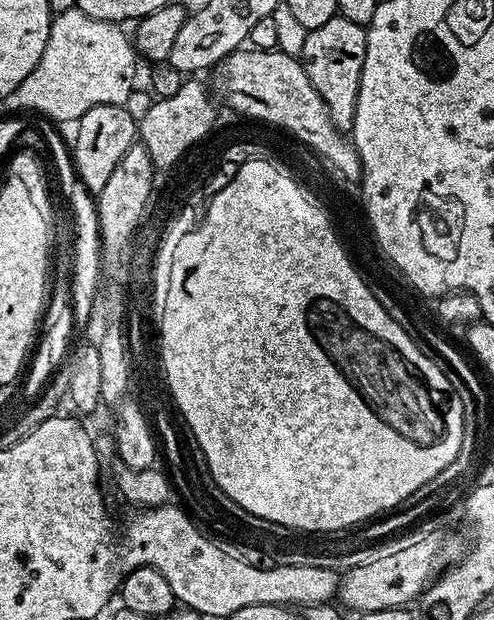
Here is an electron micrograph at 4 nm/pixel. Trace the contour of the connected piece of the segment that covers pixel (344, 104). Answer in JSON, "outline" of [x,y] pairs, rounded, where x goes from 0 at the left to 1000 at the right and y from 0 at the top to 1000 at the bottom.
{"outline":[[[686,26],[660,32],[652,45],[621,50],[617,58],[611,98],[619,123],[628,123],[628,135],[636,135],[644,155],[652,155],[680,205],[698,213],[711,211],[721,185],[743,69],[745,50],[739,44]]]}

